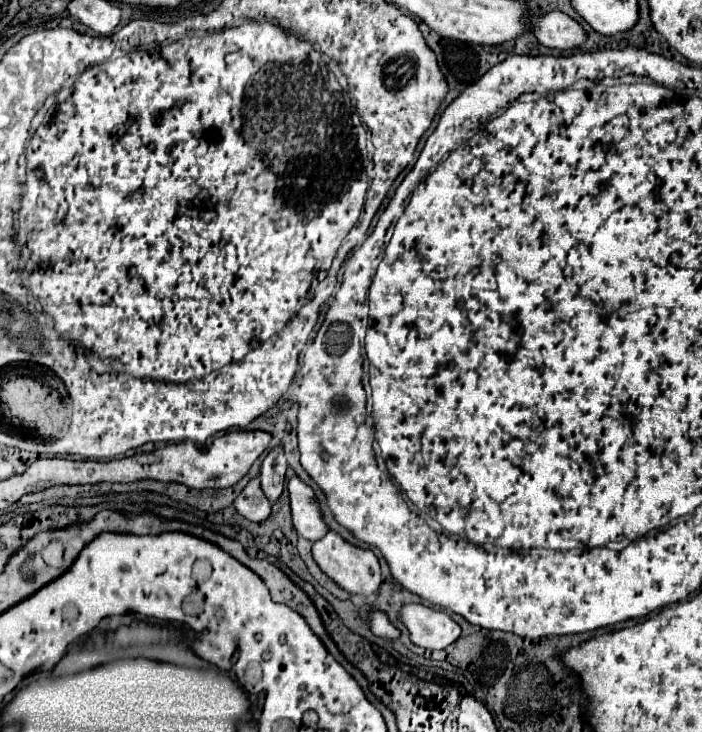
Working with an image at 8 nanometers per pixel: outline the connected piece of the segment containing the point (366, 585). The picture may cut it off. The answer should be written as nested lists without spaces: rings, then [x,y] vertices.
[[[327,533],[323,539],[313,543],[313,551],[311,553],[313,553],[313,559],[319,565],[319,569],[333,583],[337,583],[341,589],[345,589],[347,593],[363,593],[363,595],[377,593],[377,589],[381,585],[381,567],[379,567],[377,557],[373,555],[373,551],[361,549],[361,547],[353,547],[347,541],[343,541],[339,535]]]

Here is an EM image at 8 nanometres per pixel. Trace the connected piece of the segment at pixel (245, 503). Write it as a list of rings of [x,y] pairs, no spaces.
[[[257,477],[247,483],[247,487],[233,501],[233,505],[235,505],[237,513],[243,515],[249,521],[265,521],[269,517],[269,513],[271,513],[271,503],[263,495]]]

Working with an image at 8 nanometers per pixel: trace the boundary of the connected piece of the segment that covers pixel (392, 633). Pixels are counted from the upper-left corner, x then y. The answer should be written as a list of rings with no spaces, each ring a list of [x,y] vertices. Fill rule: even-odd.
[[[373,611],[373,633],[383,639],[399,639],[399,631],[391,625],[391,621],[381,611]]]

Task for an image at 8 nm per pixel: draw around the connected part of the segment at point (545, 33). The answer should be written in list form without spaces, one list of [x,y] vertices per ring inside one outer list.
[[[561,11],[543,13],[537,19],[537,23],[531,27],[531,33],[537,37],[541,45],[561,49],[561,51],[579,47],[587,39],[583,27]]]

